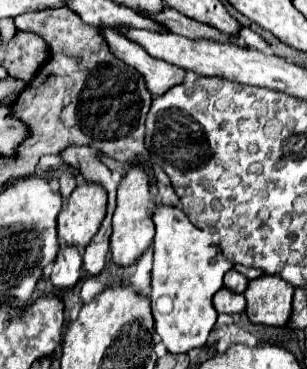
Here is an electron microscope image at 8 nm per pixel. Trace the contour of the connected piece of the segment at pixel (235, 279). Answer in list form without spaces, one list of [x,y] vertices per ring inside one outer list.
[[[229,270],[227,274],[225,274],[225,288],[227,290],[231,290],[231,292],[243,292],[243,288],[247,288],[247,278],[245,276],[241,276],[239,272],[235,272],[235,270]]]

